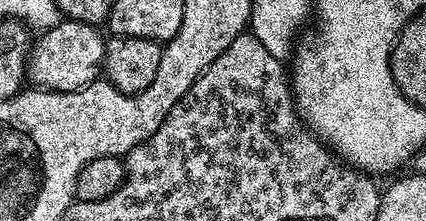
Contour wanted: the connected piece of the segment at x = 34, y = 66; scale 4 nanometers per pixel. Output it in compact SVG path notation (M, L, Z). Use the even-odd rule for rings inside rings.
M61 19L53 28L45 28L35 37L26 65L27 75L33 85L53 92L69 92L92 84L101 75L104 67L104 45L106 36L94 24L83 24L77 20Z

